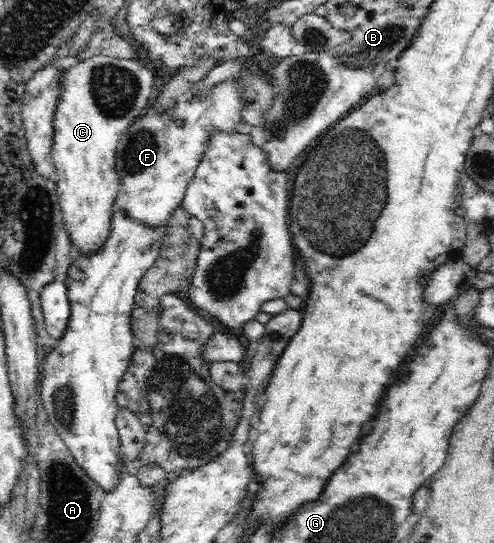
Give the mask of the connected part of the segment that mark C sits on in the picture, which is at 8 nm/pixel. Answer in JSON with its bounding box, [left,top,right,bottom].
[51,54,156,255]

